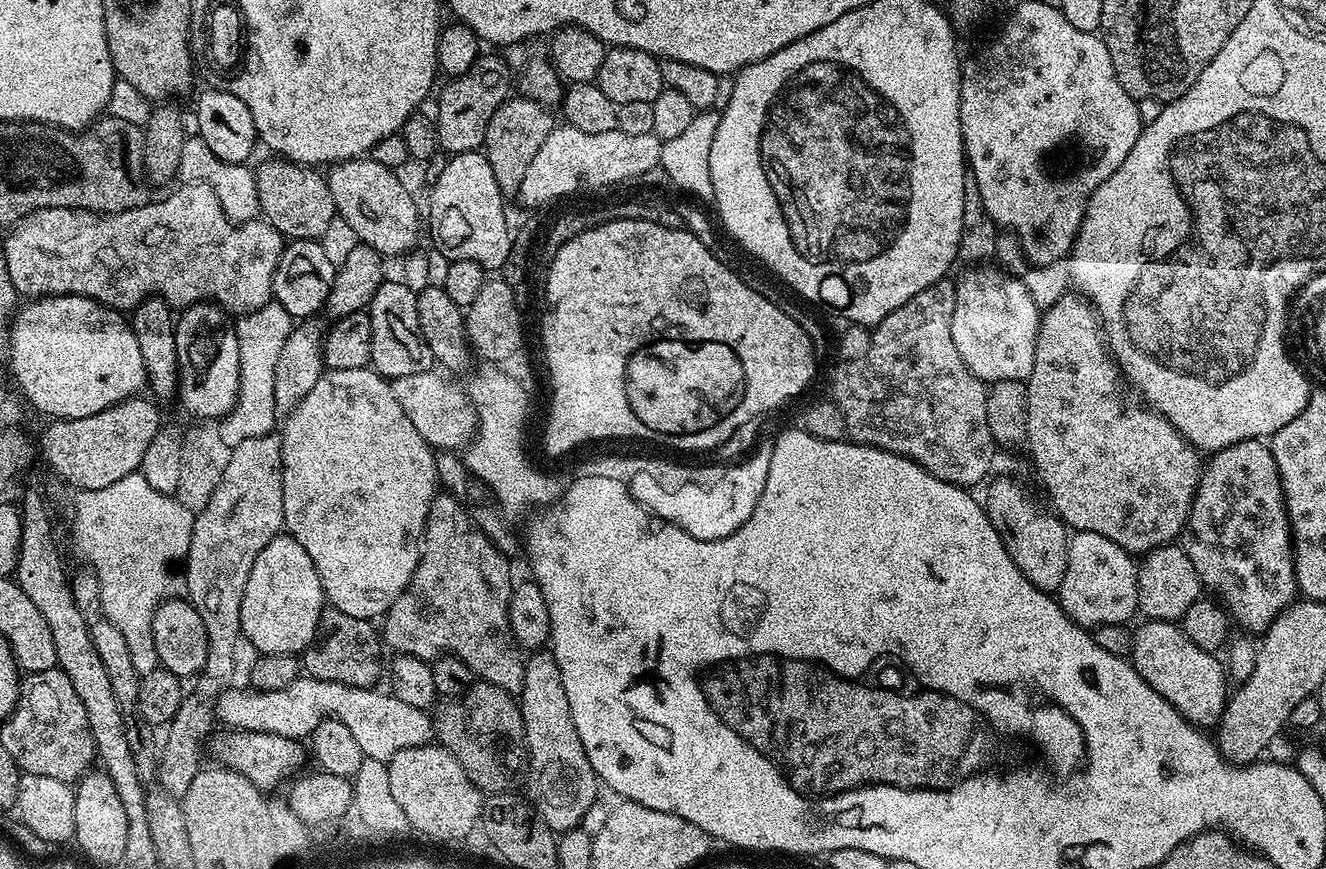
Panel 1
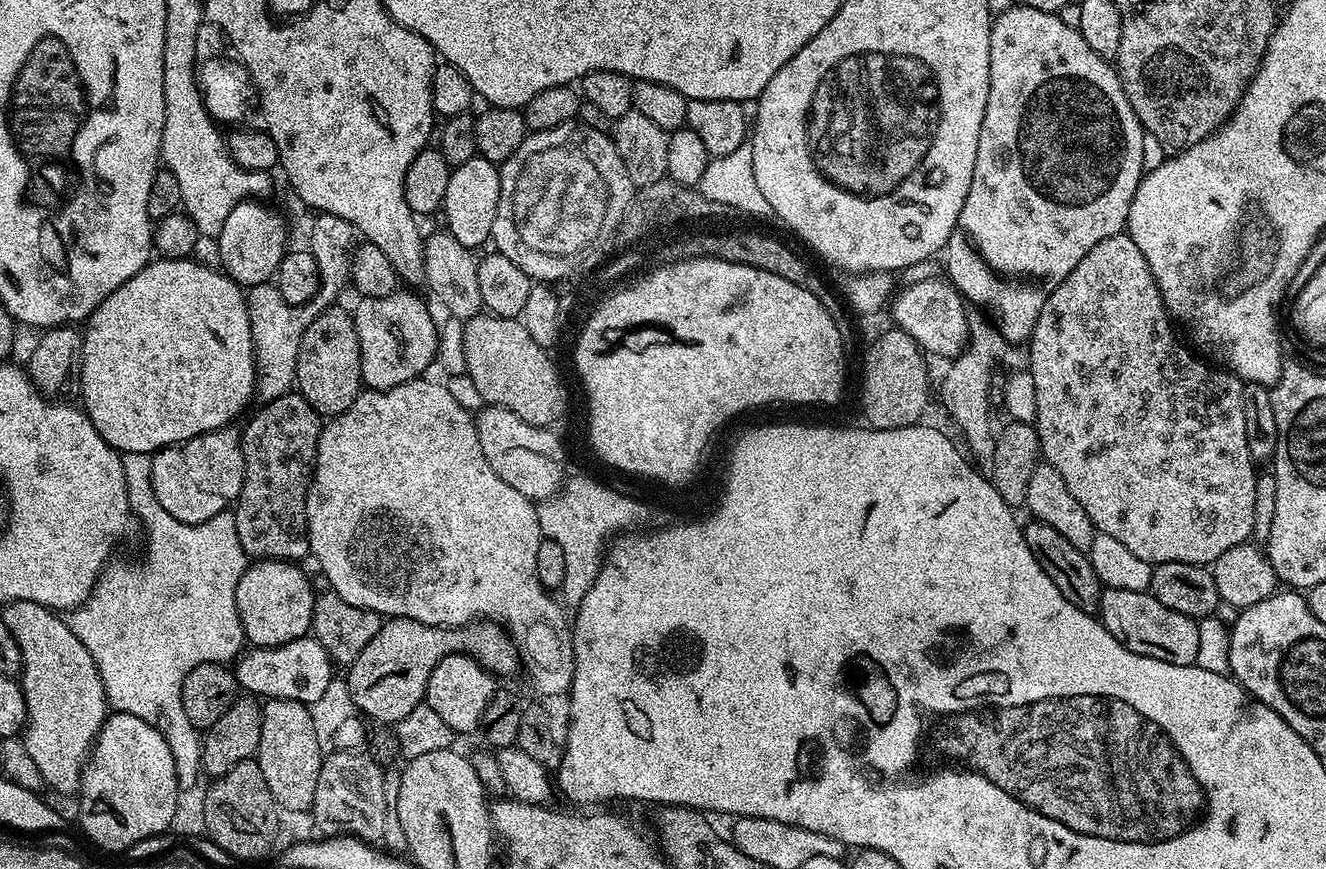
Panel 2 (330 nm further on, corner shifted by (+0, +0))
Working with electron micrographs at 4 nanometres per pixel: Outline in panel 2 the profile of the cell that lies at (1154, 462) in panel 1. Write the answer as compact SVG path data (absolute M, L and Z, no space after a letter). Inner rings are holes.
M1124 232L1102 238L1102 242L1093 246L1090 254L1086 254L1086 258L1082 258L1082 262L1078 262L1078 266L1074 266L1074 270L1070 270L1070 274L1066 274L1066 278L1062 278L1062 282L1058 282L1058 286L1048 295L1042 314L1038 314L1038 322L1034 322L1034 330L1027 341L1026 371L1034 378L1034 391L1038 394L1034 427L1040 439L1043 459L1062 474L1070 494L1074 494L1078 506L1090 514L1090 522L1097 532L1110 534L1110 538L1122 542L1122 546L1127 546L1136 557L1142 558L1142 562L1153 566L1166 562L1210 566L1222 558L1230 546L1245 543L1253 535L1258 464L1252 459L1250 446L1246 446L1246 410L1242 402L1245 381L1231 370L1211 368L1206 361L1199 360L1186 345L1180 344L1175 331L1174 321L1164 309L1158 282L1142 250L1138 250L1138 246L1134 246Z

